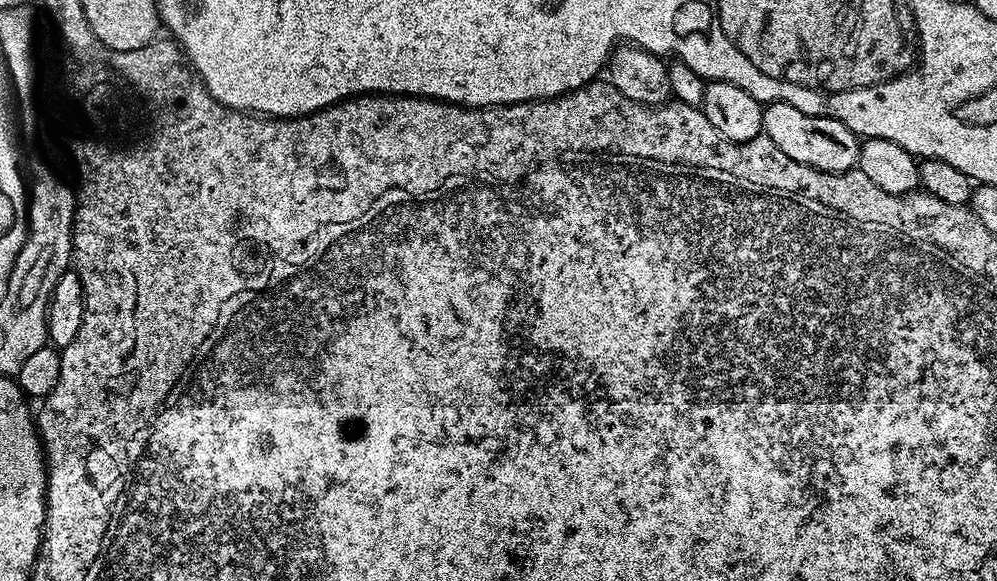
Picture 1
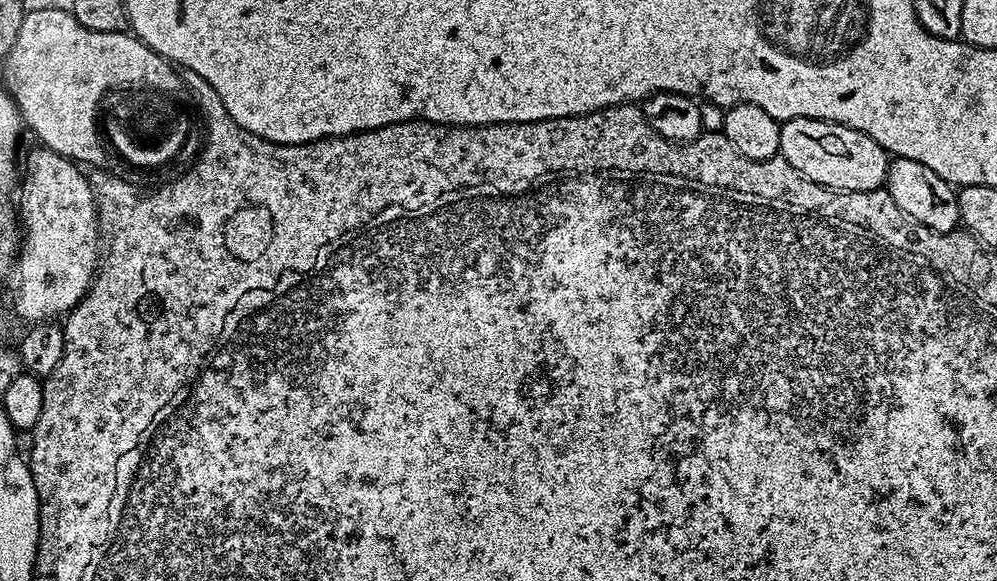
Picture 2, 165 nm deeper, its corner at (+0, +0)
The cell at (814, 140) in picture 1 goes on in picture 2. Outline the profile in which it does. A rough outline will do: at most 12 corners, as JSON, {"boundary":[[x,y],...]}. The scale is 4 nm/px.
{"boundary":[[828,120],[780,126],[779,155],[837,192],[885,187],[890,153]]}

